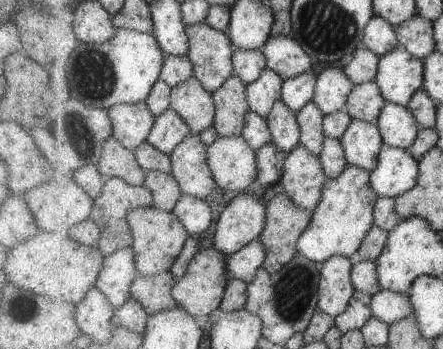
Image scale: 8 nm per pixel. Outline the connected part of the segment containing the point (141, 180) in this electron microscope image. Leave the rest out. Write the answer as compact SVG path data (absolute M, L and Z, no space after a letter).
M114 136L103 146L103 155L97 166L107 179L121 178L129 185L145 186L146 171L137 163L135 151L124 147Z

